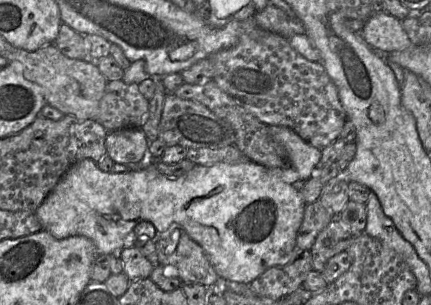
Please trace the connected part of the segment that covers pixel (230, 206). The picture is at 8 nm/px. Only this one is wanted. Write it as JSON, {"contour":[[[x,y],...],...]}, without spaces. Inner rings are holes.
{"contour":[[[84,159],[74,163],[65,171],[34,214],[40,222],[42,230],[47,231],[54,238],[63,239],[70,236],[84,236],[94,243],[97,254],[118,254],[118,252],[129,243],[134,227],[141,221],[150,222],[155,227],[157,233],[164,233],[170,229],[171,226],[179,225],[193,241],[202,247],[220,278],[249,285],[269,267],[286,264],[289,261],[291,253],[297,248],[296,238],[303,220],[305,207],[306,203],[298,188],[283,180],[279,175],[275,174],[271,168],[251,160],[242,163],[218,162],[196,165],[192,170],[180,177],[168,178],[159,173],[155,165],[138,166],[138,168],[129,172],[107,173],[101,171],[93,160]]]}

